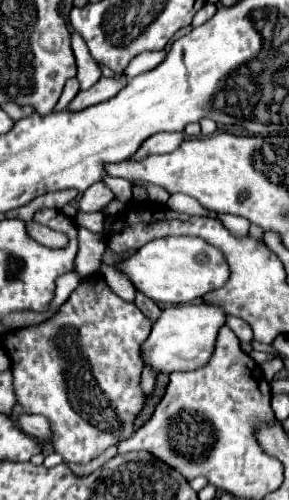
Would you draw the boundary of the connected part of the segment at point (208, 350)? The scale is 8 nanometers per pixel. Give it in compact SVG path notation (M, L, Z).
M209 304L169 306L161 312L159 320L153 324L149 338L141 344L143 364L149 366L155 374L173 374L201 368L213 354L213 342L223 324L225 312L217 306Z

